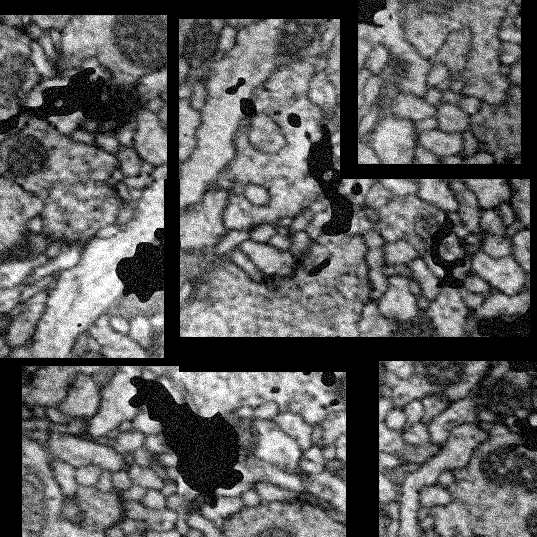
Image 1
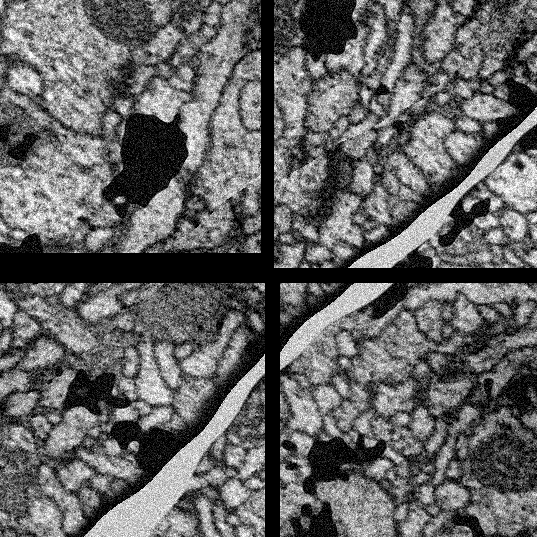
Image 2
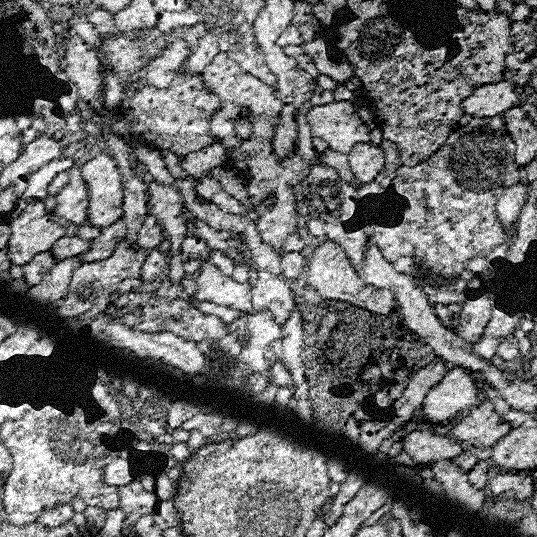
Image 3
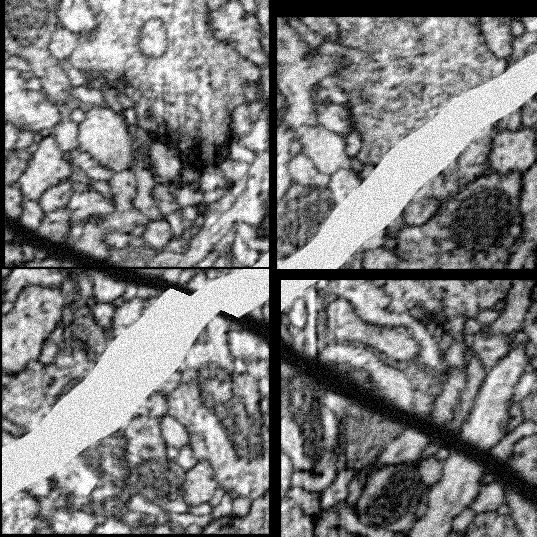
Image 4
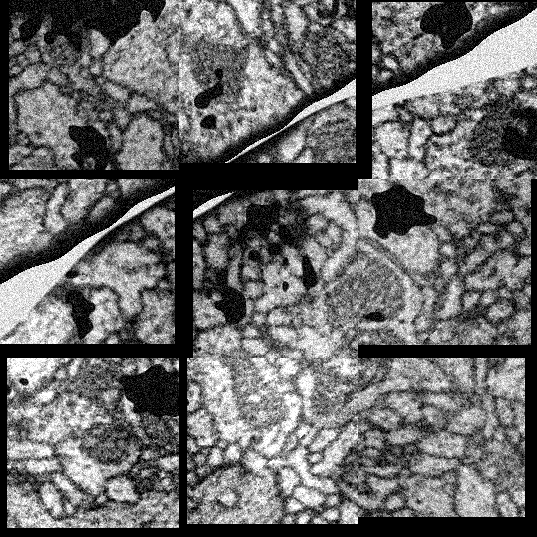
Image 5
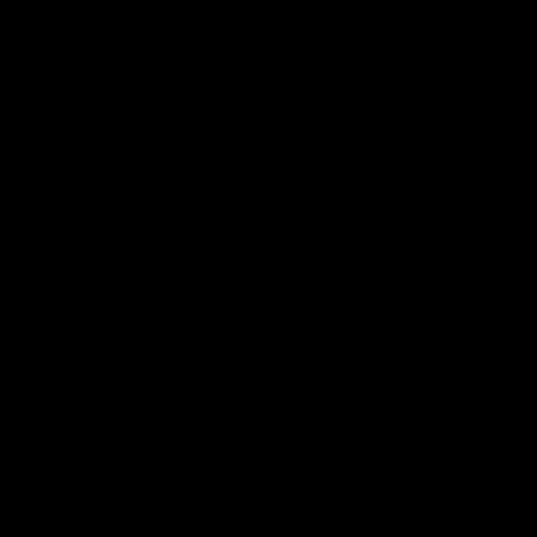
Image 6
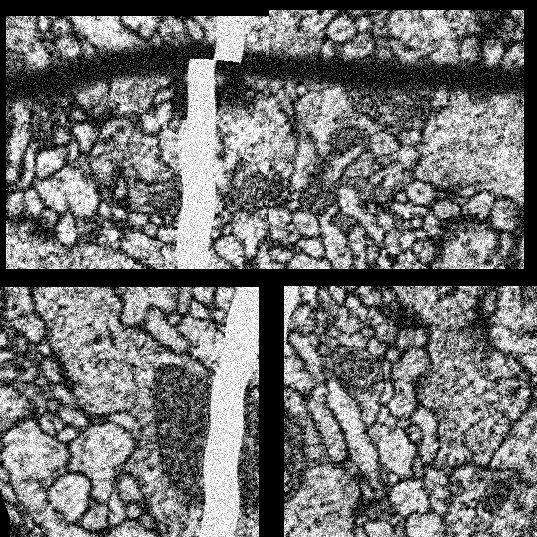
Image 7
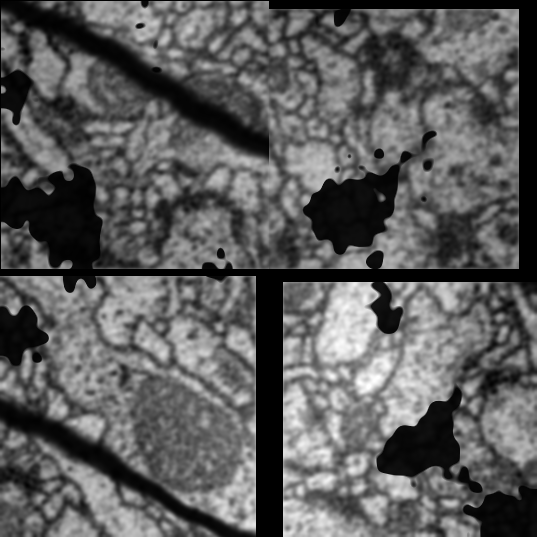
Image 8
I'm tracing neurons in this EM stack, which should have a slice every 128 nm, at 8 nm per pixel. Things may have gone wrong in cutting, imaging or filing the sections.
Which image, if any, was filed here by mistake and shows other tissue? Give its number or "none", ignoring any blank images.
none

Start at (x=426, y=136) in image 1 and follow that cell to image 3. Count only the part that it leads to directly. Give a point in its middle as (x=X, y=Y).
(x=70, y=202)

